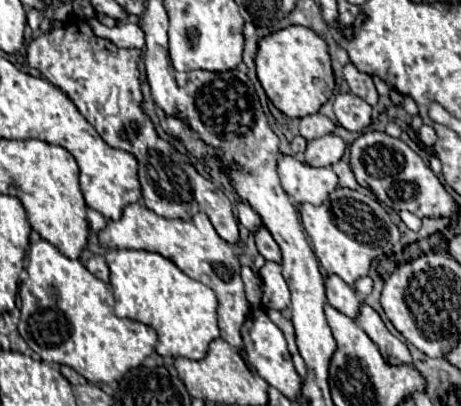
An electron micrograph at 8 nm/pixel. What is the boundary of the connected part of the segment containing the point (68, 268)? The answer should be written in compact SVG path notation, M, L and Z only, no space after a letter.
M47 240L29 242L27 250L27 278L19 286L21 296L21 318L19 334L41 356L43 362L65 364L85 376L89 382L113 382L119 380L129 368L141 366L141 362L155 350L157 334L147 324L131 318L119 318L113 312L113 290L109 284L95 278L79 260L69 260L59 254Z

